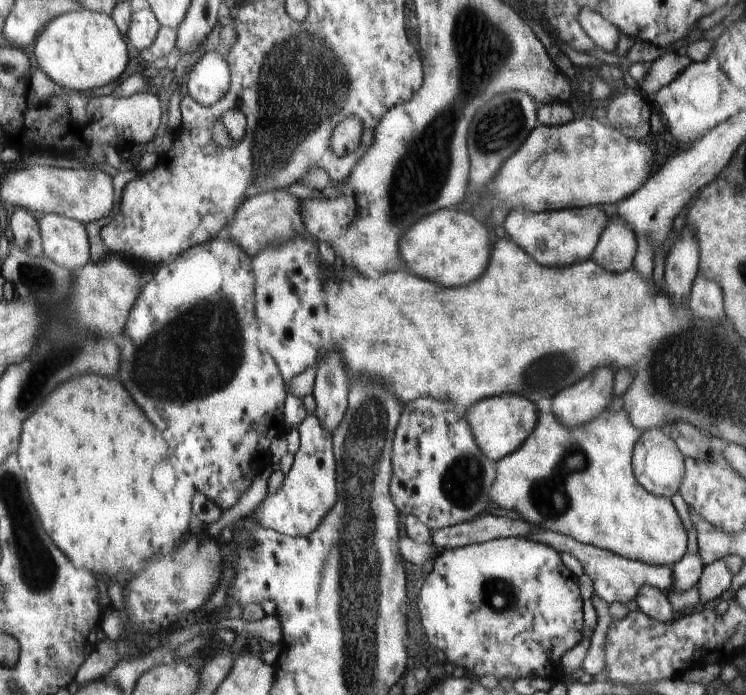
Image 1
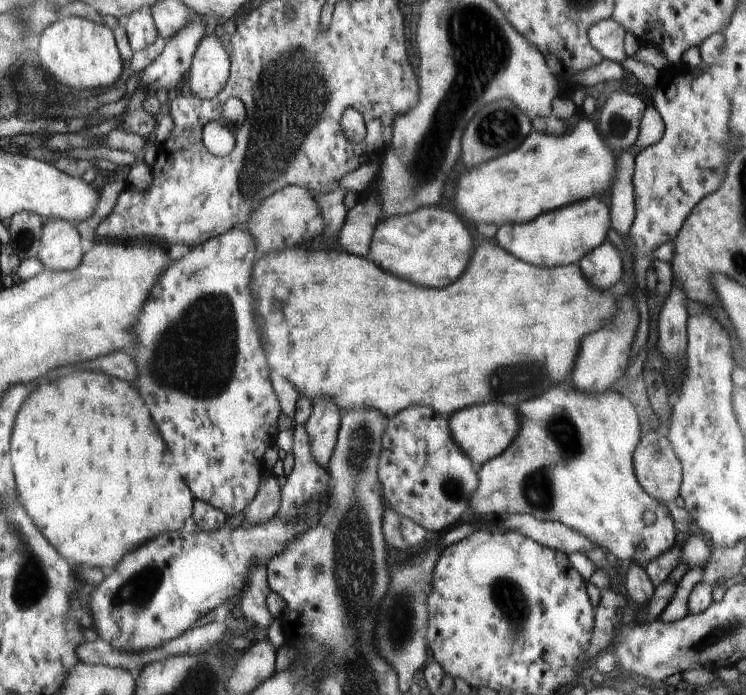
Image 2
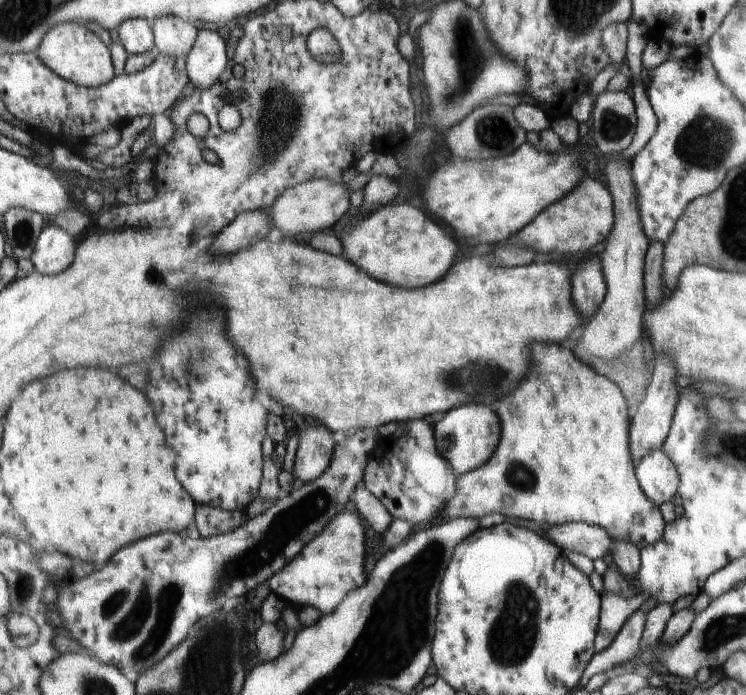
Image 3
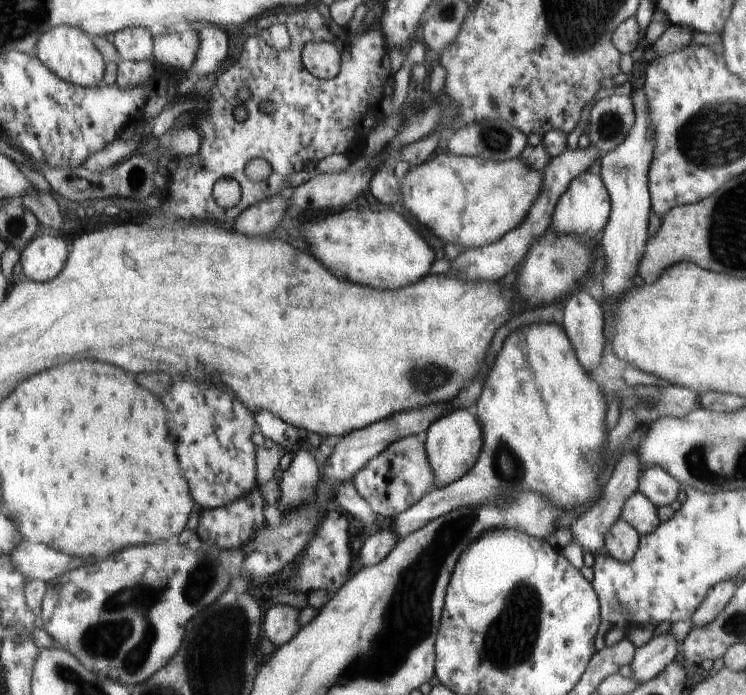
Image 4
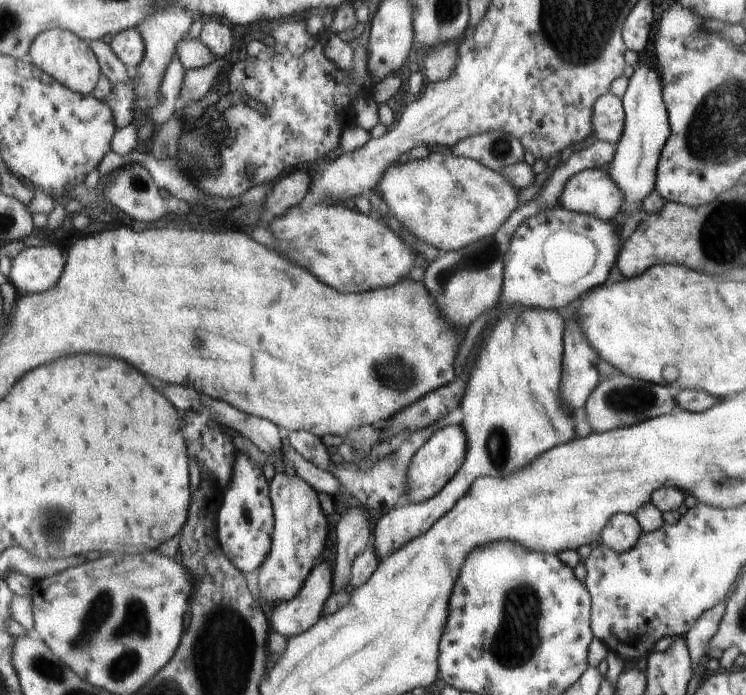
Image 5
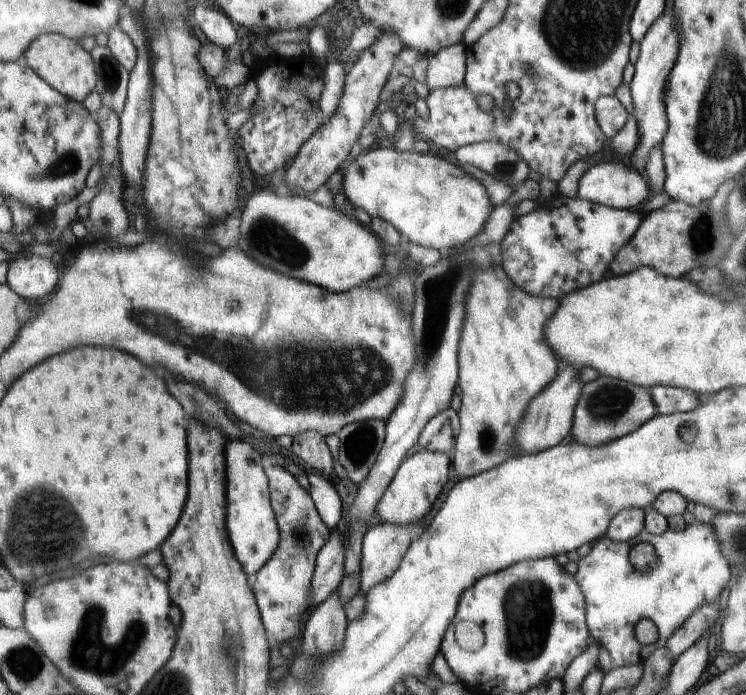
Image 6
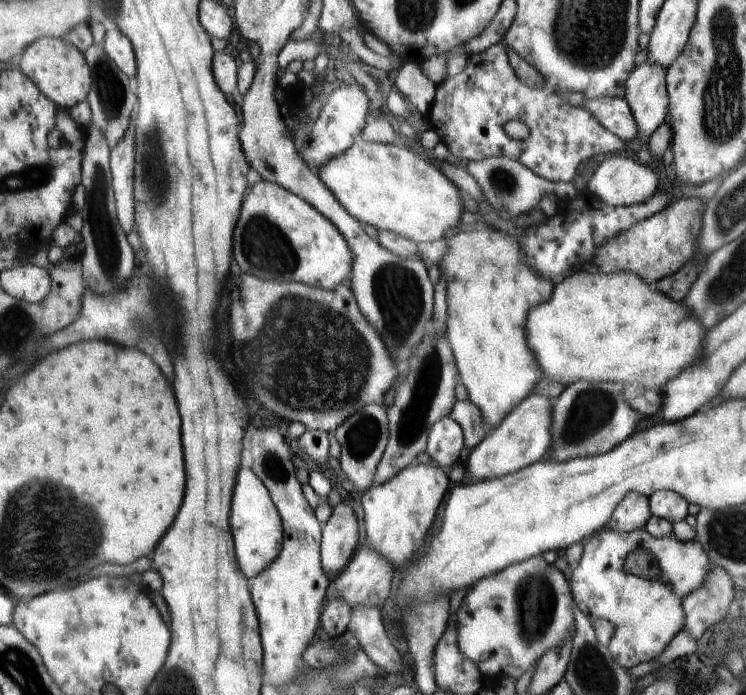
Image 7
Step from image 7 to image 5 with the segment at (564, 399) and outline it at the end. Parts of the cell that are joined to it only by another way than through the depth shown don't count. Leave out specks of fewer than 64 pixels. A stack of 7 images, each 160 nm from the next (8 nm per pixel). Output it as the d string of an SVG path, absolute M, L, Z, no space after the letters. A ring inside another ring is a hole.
M614 371L609 377L602 378L601 381L594 387L591 395L588 397L584 410L586 411L586 418L592 433L602 434L612 429L620 427L629 427L646 419L659 417L668 413L674 412L677 408L674 400L674 395L677 389L664 384L654 384L626 376L624 373Z

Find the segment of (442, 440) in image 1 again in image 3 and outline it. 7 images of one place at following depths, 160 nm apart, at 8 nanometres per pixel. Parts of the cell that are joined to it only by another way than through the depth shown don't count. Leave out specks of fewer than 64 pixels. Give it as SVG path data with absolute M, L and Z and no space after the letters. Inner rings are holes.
M423 419L406 421L395 432L378 438L378 446L364 471L365 487L387 508L393 519L402 519L412 526L434 524L444 503L458 487L454 469L441 456L435 444L435 429Z

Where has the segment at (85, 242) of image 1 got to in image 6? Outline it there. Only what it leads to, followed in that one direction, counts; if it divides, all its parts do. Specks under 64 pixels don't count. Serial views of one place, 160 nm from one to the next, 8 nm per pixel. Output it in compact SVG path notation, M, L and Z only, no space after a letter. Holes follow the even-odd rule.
M13 256L9 260L6 284L29 301L41 302L52 296L58 284L54 260L44 257Z

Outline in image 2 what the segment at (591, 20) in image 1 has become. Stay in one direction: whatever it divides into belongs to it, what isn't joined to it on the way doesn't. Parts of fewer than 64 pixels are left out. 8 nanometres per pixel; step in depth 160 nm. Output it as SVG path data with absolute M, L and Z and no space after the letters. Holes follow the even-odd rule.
M604 19L589 29L591 45L606 60L622 64L625 58L625 34L627 32L614 19Z

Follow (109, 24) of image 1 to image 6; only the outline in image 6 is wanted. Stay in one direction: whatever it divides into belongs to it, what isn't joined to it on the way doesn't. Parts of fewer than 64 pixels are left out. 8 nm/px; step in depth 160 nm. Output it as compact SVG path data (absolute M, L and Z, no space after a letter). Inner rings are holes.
M58 33L40 35L27 48L24 58L31 69L47 81L52 88L60 91L69 99L82 103L88 94L95 90L98 73L95 64L92 64L93 58L90 58L90 54L78 42L74 42L74 39L69 39Z

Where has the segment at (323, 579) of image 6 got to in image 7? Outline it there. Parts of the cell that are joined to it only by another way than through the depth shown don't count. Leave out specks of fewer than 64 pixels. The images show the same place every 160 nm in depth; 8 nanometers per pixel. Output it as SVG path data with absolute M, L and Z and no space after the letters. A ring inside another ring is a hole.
M338 503L333 506L328 522L323 525L323 571L328 574L340 573L361 543L358 508Z

